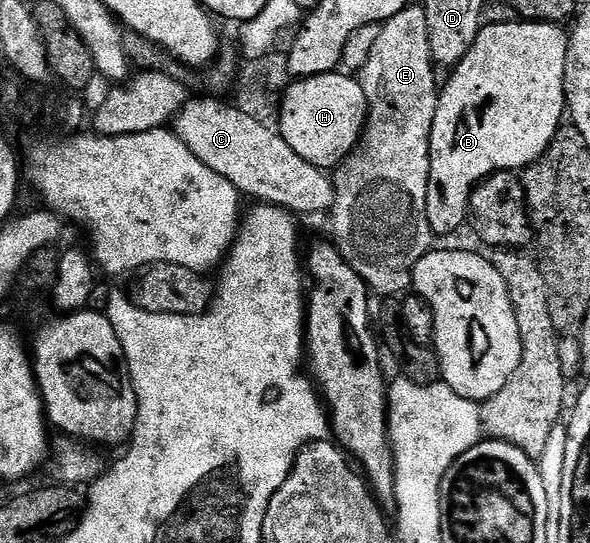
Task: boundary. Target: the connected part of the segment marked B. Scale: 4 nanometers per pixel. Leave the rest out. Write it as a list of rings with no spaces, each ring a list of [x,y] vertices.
[[[515,21],[516,23],[492,23],[481,26],[478,37],[474,41],[474,45],[470,49],[470,53],[466,53],[466,57],[462,57],[462,61],[457,67],[451,68],[450,74],[452,75],[448,79],[448,84],[443,84],[442,90],[439,92],[436,101],[436,112],[434,113],[434,125],[432,126],[432,132],[430,133],[430,181],[428,182],[428,192],[426,193],[426,213],[428,214],[428,220],[430,221],[430,229],[433,236],[440,237],[440,235],[452,235],[460,226],[465,226],[468,218],[468,202],[472,196],[472,190],[481,183],[483,179],[488,179],[491,175],[495,175],[497,171],[510,171],[513,173],[523,172],[525,167],[531,167],[533,163],[539,163],[545,155],[548,154],[548,148],[551,147],[554,137],[560,132],[562,124],[566,119],[566,104],[564,102],[564,74],[566,73],[566,57],[568,56],[568,36],[569,32],[565,30],[559,23],[533,23],[531,21]]]

